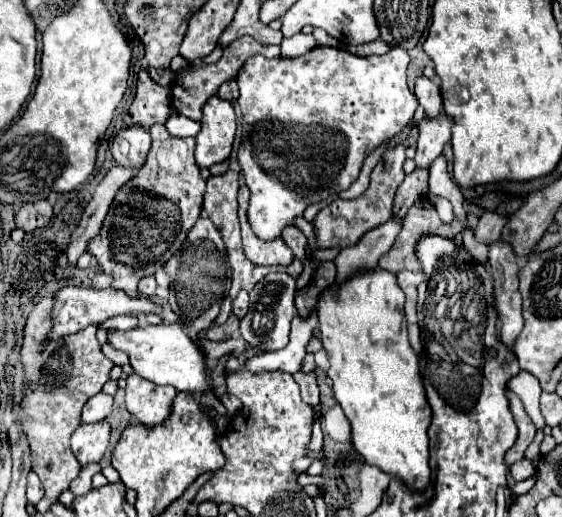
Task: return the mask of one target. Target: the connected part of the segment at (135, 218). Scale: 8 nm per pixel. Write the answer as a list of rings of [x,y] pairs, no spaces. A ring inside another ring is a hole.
[[[163,124],[151,126],[151,138],[153,146],[145,166],[117,192],[113,206],[109,208],[109,214],[101,226],[101,232],[89,244],[89,250],[101,264],[103,272],[115,278],[113,288],[125,290],[129,296],[137,296],[137,282],[143,276],[155,274],[157,268],[161,268],[177,250],[181,250],[187,238],[187,230],[195,224],[201,214],[205,194],[205,180],[201,178],[193,158],[195,138],[171,136]]]

